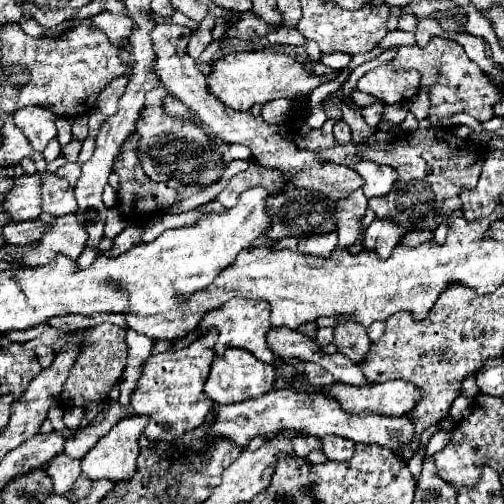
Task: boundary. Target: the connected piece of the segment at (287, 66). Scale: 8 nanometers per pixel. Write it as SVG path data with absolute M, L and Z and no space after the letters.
M251 50L225 52L211 64L205 80L209 94L213 94L221 104L237 112L247 112L253 108L253 104L267 104L277 98L293 100L297 96L307 96L319 84L325 82L321 76L309 74L303 68L303 64L295 62L287 54L269 54L269 52L251 52Z

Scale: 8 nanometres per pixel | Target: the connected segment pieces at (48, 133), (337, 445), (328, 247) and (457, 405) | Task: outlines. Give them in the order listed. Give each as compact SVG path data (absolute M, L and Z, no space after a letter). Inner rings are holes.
M25 106L13 116L13 120L23 130L29 144L39 152L43 152L45 146L57 136L55 114L41 106Z
M325 436L325 438L321 438L321 442L323 442L323 452L329 460L345 462L353 456L353 450L355 450L353 440L345 440L341 436Z
M319 234L319 236L307 236L299 240L299 244L293 250L305 250L307 254L321 254L329 256L337 248L337 234Z
M459 396L459 398L453 402L449 416L451 416L455 422L461 422L461 420L467 419L472 413L472 403L473 401L469 400L469 398Z

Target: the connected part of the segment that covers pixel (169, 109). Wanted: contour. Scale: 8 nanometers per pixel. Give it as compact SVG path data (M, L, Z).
M165 98L165 112L167 114L181 114L181 116L191 118L189 108L181 100L177 100L177 98Z

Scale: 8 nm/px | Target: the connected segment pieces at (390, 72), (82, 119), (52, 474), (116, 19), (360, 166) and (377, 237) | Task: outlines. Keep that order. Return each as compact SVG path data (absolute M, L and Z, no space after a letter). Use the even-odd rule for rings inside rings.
M387 64L367 72L359 82L357 88L365 94L373 94L385 104L399 104L411 100L419 92L419 78L417 70L393 70L395 66Z
M79 116L79 118L75 118L73 128L71 128L73 138L77 138L79 142L83 142L83 140L87 138L87 132L89 132L89 128L87 128L87 116Z
M57 454L47 464L47 474L53 480L53 492L65 496L69 490L73 490L73 482L81 476L81 460L67 454Z
M101 12L93 16L93 24L95 28L103 30L109 36L109 40L119 48L129 44L129 34L135 28L135 22L129 16L113 16L109 12Z
M361 160L353 166L353 170L365 180L363 192L367 198L387 196L397 182L397 170L393 166L381 166L369 160Z
M373 220L365 230L365 250L377 250L379 258L389 258L399 240L407 234L407 228L391 220Z

